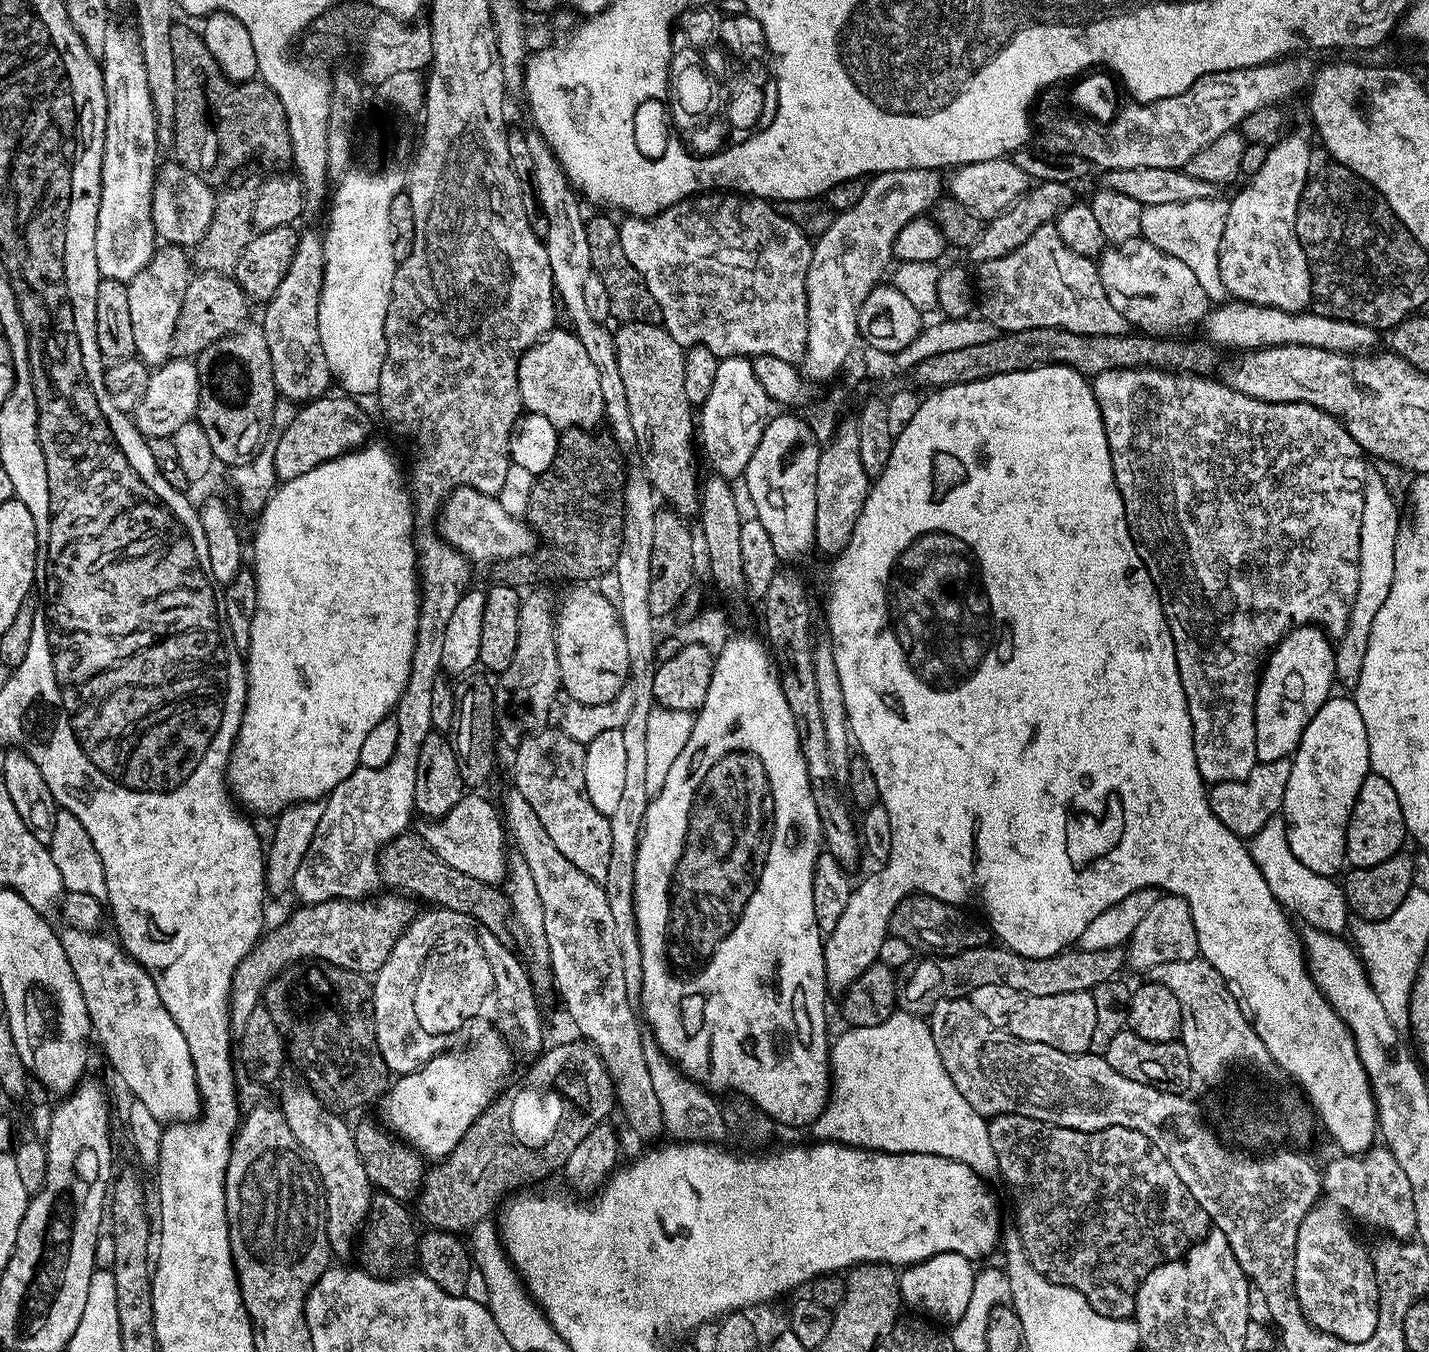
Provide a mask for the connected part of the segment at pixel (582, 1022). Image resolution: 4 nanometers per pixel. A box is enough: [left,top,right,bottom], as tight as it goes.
[502,790,665,1140]

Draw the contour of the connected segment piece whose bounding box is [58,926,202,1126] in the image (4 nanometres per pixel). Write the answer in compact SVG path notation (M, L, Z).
M69 926L61 927L58 935L62 950L66 950L70 970L74 970L74 978L82 990L82 998L86 998L86 1010L95 1039L100 1039L113 1070L124 1079L125 1086L133 1092L131 1095L141 1100L164 1126L195 1121L201 1115L202 1101L190 1046L186 1046L185 1036L182 1030L178 1030L178 1022L170 1018L170 1010L162 1006L162 998L158 998L158 986L150 974L115 939L107 940L103 934L83 932Z

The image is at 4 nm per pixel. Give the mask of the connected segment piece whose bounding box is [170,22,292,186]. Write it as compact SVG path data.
M177 22L172 25L170 30L170 47L174 49L174 82L178 82L178 102L176 103L176 127L174 129L174 149L176 148L175 159L186 170L190 170L196 176L200 176L209 184L216 186L219 185L219 180L228 180L233 173L228 168L222 166L222 160L224 160L224 148L222 144L258 144L262 146L258 160L259 163L264 164L288 164L292 159L292 143L290 142L290 130L288 129L288 119L284 113L284 107L282 102L278 102L278 98L274 94L274 90L270 90L259 79L247 80L244 84L235 84L233 80L228 80L220 72L220 68L214 62L214 58L210 54L210 50L206 50L206 42L203 35L199 31L196 32L192 28L187 28L183 22Z

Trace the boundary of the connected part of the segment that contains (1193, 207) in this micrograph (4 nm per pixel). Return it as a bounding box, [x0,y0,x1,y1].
[1140,198,1228,302]

